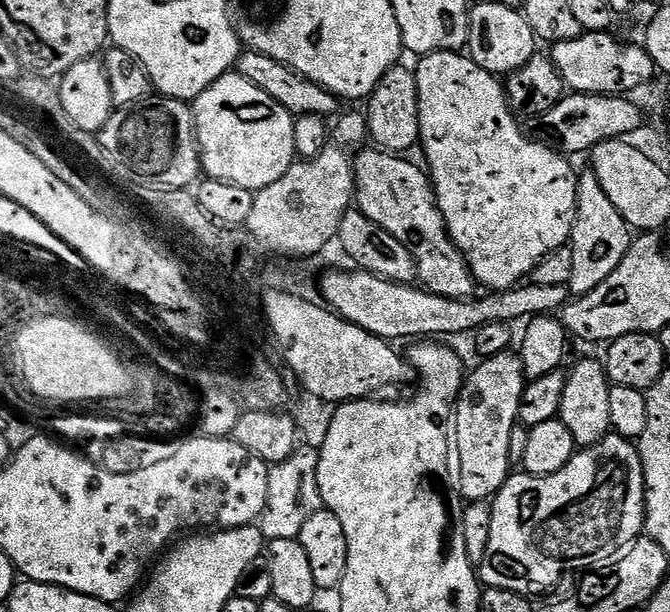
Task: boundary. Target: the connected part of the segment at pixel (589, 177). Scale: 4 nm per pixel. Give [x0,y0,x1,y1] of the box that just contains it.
[566,170,634,298]

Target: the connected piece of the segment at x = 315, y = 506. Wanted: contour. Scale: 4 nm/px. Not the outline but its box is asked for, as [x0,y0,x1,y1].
[258,447,321,541]

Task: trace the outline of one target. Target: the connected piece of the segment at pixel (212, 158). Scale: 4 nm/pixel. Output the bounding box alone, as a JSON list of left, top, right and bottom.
[191,74,298,194]

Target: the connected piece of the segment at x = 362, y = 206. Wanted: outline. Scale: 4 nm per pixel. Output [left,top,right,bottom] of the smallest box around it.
[354,146,477,300]

